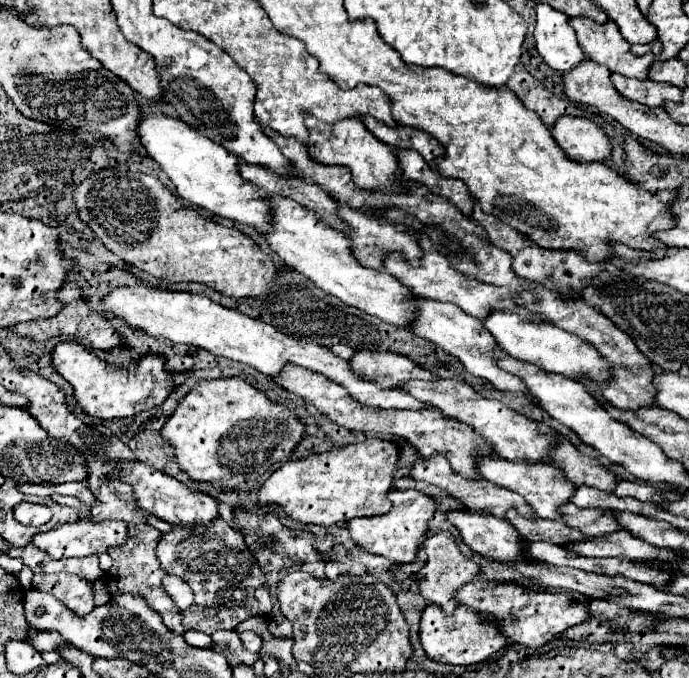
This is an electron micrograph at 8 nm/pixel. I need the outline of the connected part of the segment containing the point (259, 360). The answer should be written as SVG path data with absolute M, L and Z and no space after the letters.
M118 286L100 300L100 306L102 306L102 312L124 320L128 326L132 326L134 330L146 332L148 336L166 338L178 344L198 346L212 352L214 356L224 356L234 362L248 364L268 376L276 376L282 370L282 366L290 362L290 364L304 366L312 372L318 372L332 382L342 384L350 392L350 396L354 396L356 400L368 406L414 408L414 410L428 406L414 400L410 394L402 392L402 388L376 388L372 382L366 382L358 378L354 372L350 372L348 362L334 356L328 348L310 344L310 342L300 342L292 336L286 336L284 332L276 330L274 326L262 320L254 320L238 310L224 308L212 302L206 294L170 292L170 290L158 290L158 288L146 288L146 286Z

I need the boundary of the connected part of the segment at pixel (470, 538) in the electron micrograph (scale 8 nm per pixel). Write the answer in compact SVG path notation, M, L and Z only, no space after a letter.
M468 508L448 510L446 518L474 552L500 562L526 558L522 540L508 520L490 516L488 512L472 512Z

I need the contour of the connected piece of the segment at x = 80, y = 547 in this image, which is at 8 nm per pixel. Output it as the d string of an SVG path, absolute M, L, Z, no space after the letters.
M106 520L100 524L94 522L74 522L58 526L50 532L36 534L32 544L48 552L54 560L72 558L72 556L88 556L106 552L110 546L124 544L126 524L118 520Z

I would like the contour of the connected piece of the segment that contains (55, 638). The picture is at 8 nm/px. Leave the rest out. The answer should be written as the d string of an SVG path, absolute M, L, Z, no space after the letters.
M28 628L26 632L26 642L30 642L38 652L50 652L50 650L58 650L60 646L68 644L62 640L62 636L58 636L58 632L38 632L34 628Z

